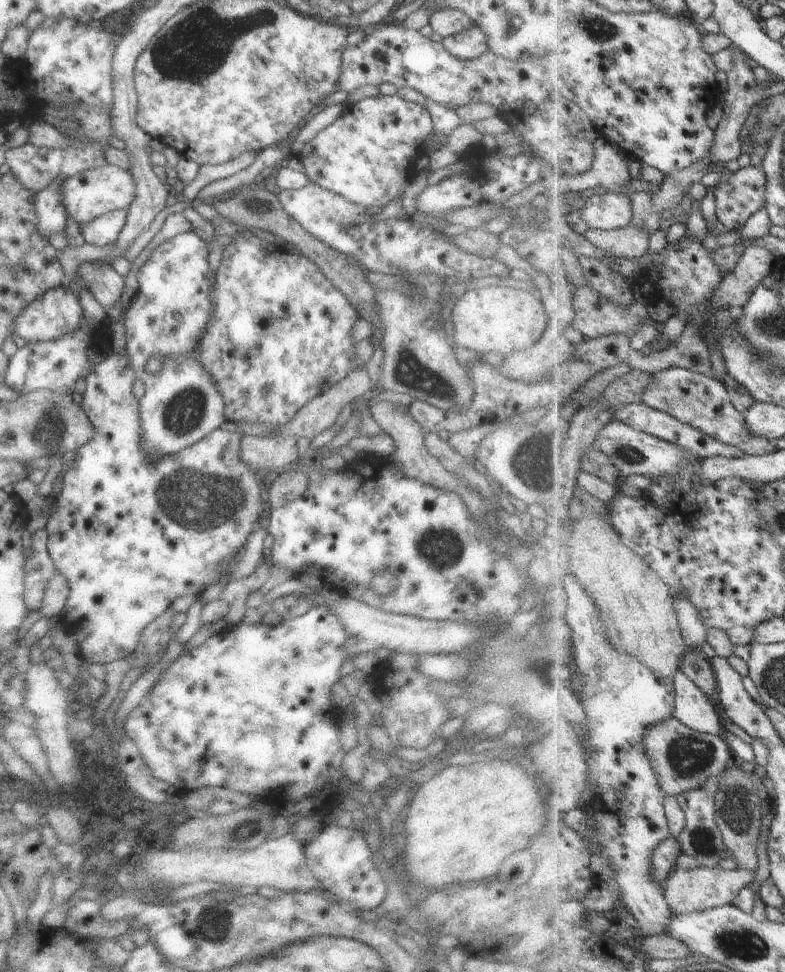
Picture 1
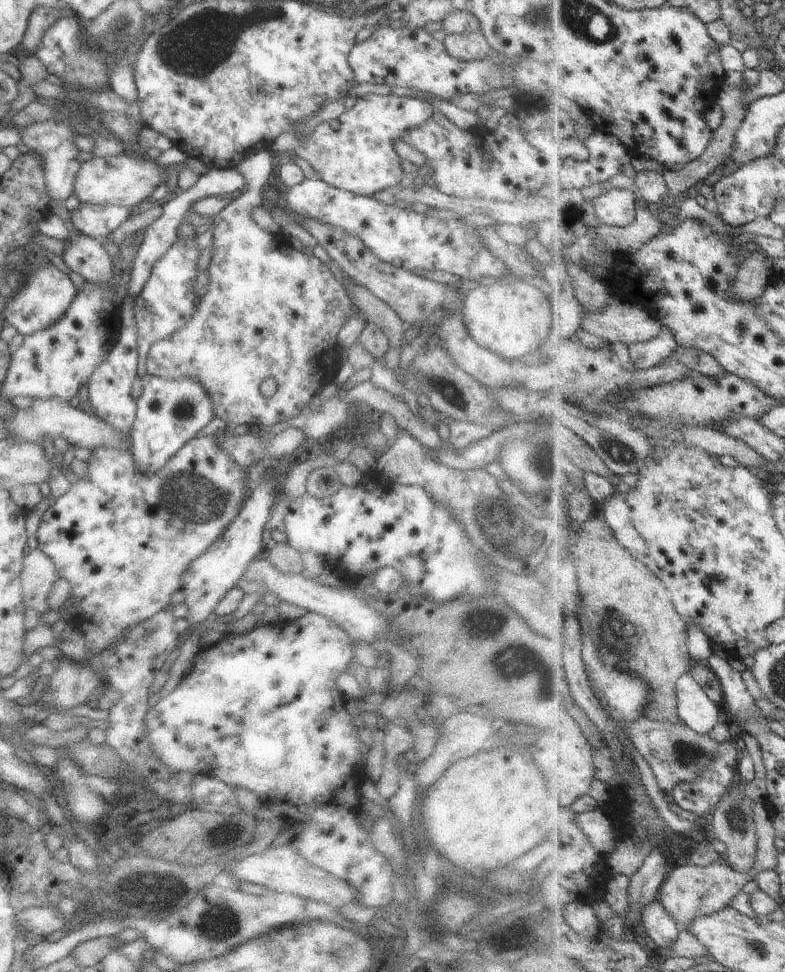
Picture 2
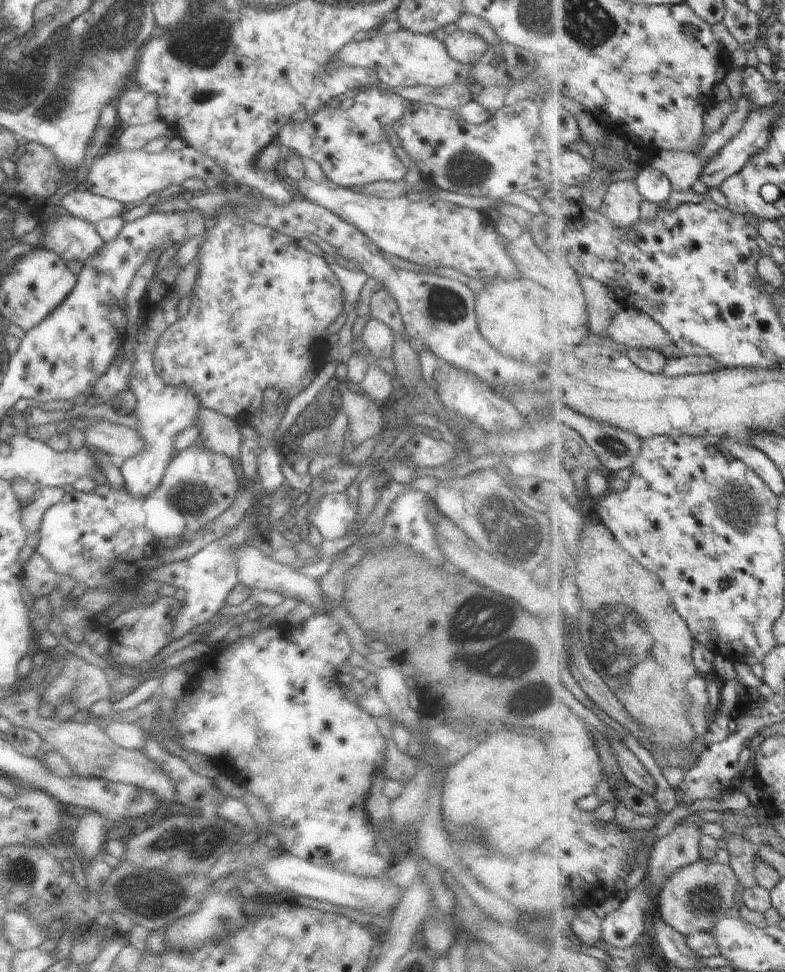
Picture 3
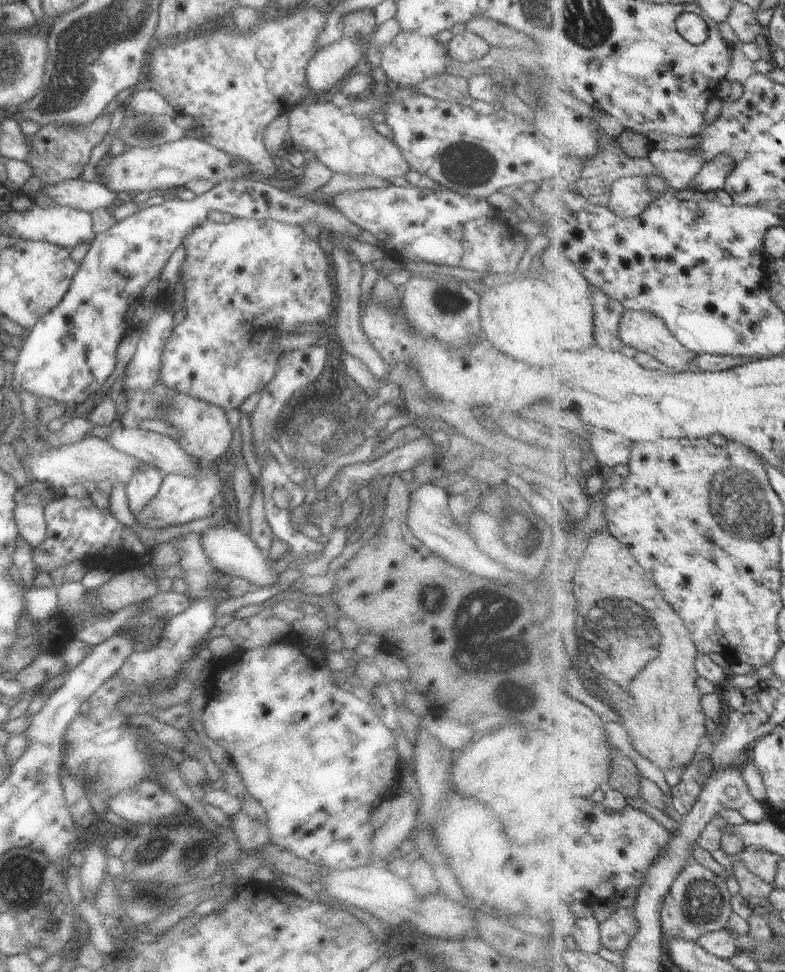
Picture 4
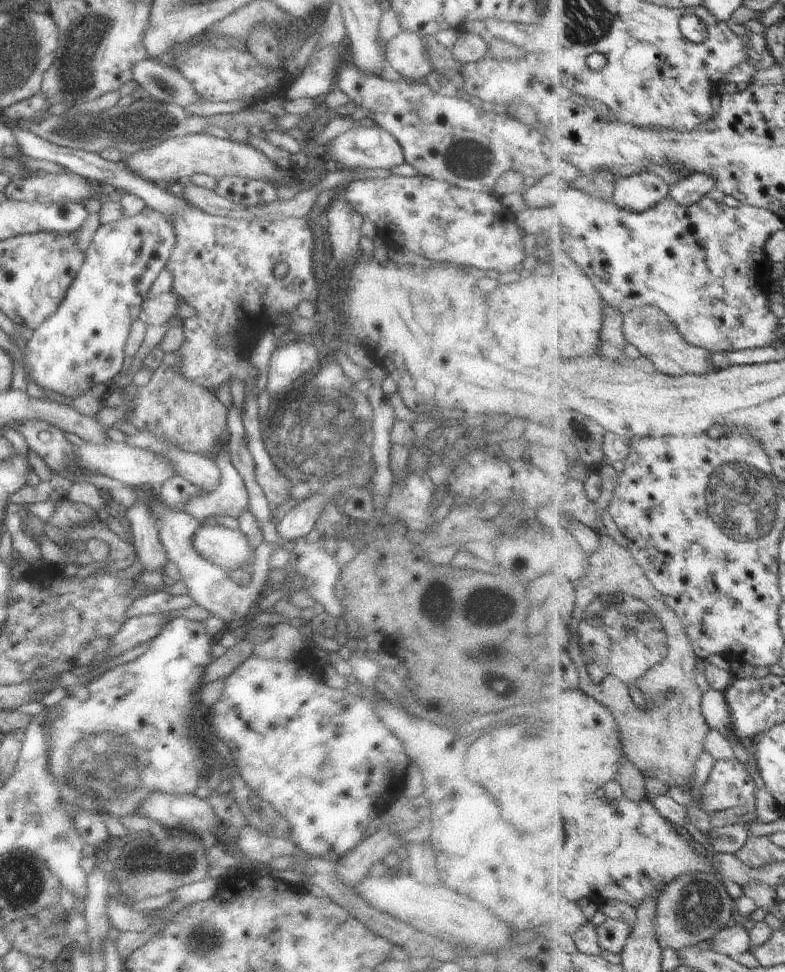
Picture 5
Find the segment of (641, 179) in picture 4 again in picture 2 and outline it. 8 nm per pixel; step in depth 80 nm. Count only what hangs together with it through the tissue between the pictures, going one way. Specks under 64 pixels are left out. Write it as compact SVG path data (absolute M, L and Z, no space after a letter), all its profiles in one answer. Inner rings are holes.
M613 188L592 200L593 212L600 225L627 227L635 222L640 213L636 207L638 200L634 188Z

